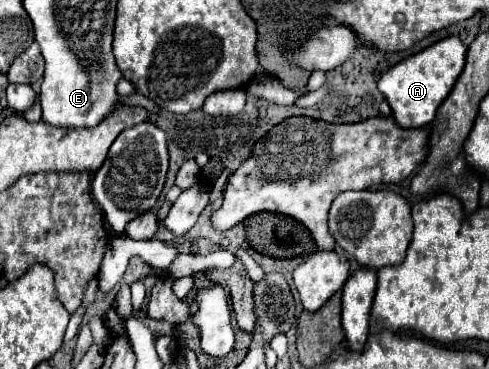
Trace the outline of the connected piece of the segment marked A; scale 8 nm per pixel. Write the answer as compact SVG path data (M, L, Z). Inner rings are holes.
M451 35L427 47L425 51L407 57L405 61L397 63L395 67L391 67L387 73L381 75L379 91L389 101L393 117L399 127L403 129L423 127L435 119L437 107L451 93L457 77L463 71L465 53L467 53L467 47L461 43L461 39L457 35Z

